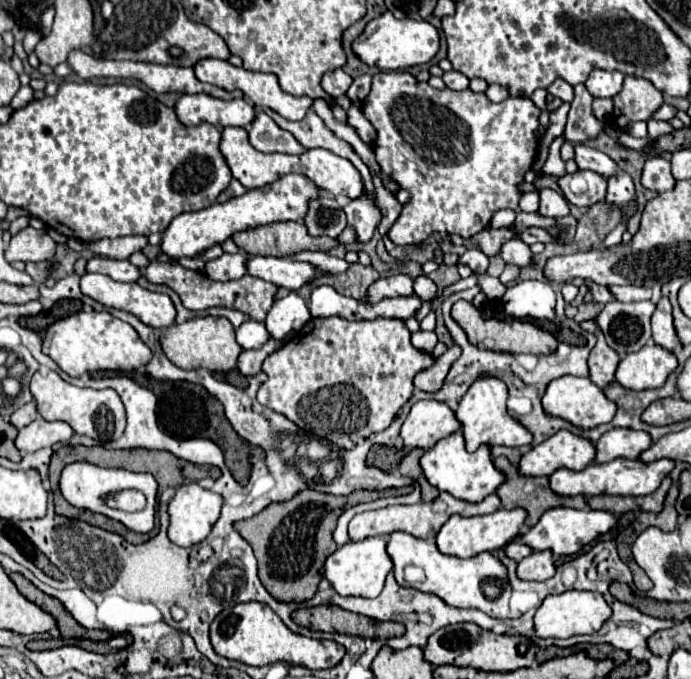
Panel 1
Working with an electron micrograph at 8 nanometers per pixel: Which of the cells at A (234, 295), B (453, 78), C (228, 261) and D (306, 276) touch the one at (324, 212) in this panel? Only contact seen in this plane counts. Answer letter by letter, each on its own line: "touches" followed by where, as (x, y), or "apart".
A: apart
B: apart
C: apart
D: apart

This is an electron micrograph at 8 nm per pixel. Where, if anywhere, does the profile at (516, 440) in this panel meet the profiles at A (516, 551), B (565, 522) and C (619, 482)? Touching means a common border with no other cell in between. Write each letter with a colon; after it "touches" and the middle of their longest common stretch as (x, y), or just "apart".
A: apart
B: apart
C: apart

